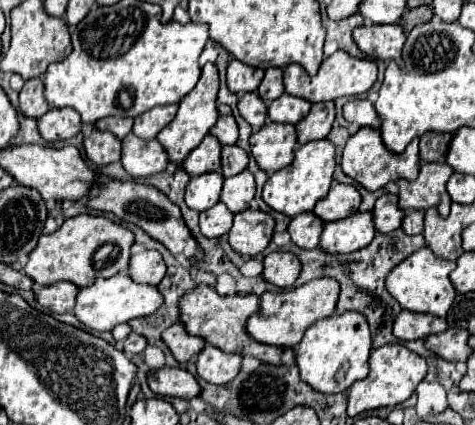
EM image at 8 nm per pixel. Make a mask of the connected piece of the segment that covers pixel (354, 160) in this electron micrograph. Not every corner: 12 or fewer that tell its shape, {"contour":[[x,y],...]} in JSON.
{"contour":[[362,127],[342,153],[342,171],[364,189],[414,181],[418,139],[390,153],[378,129]]}

